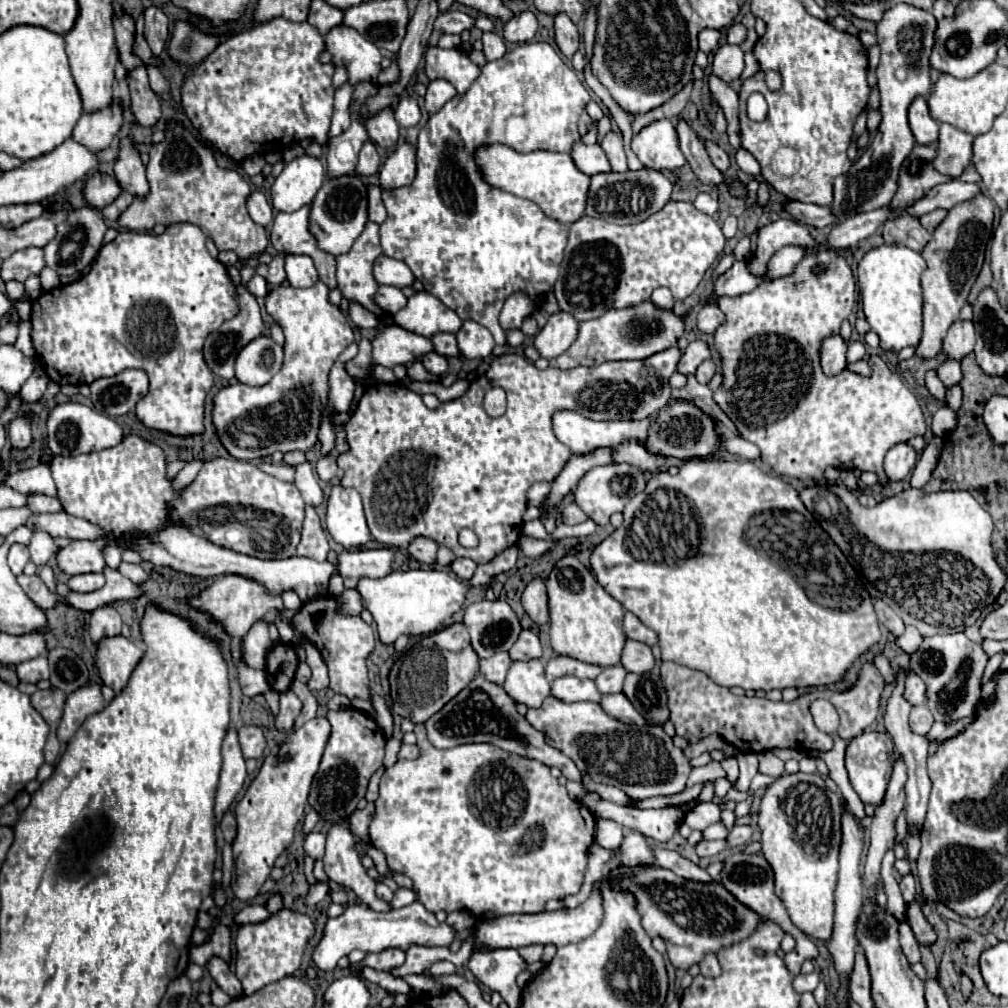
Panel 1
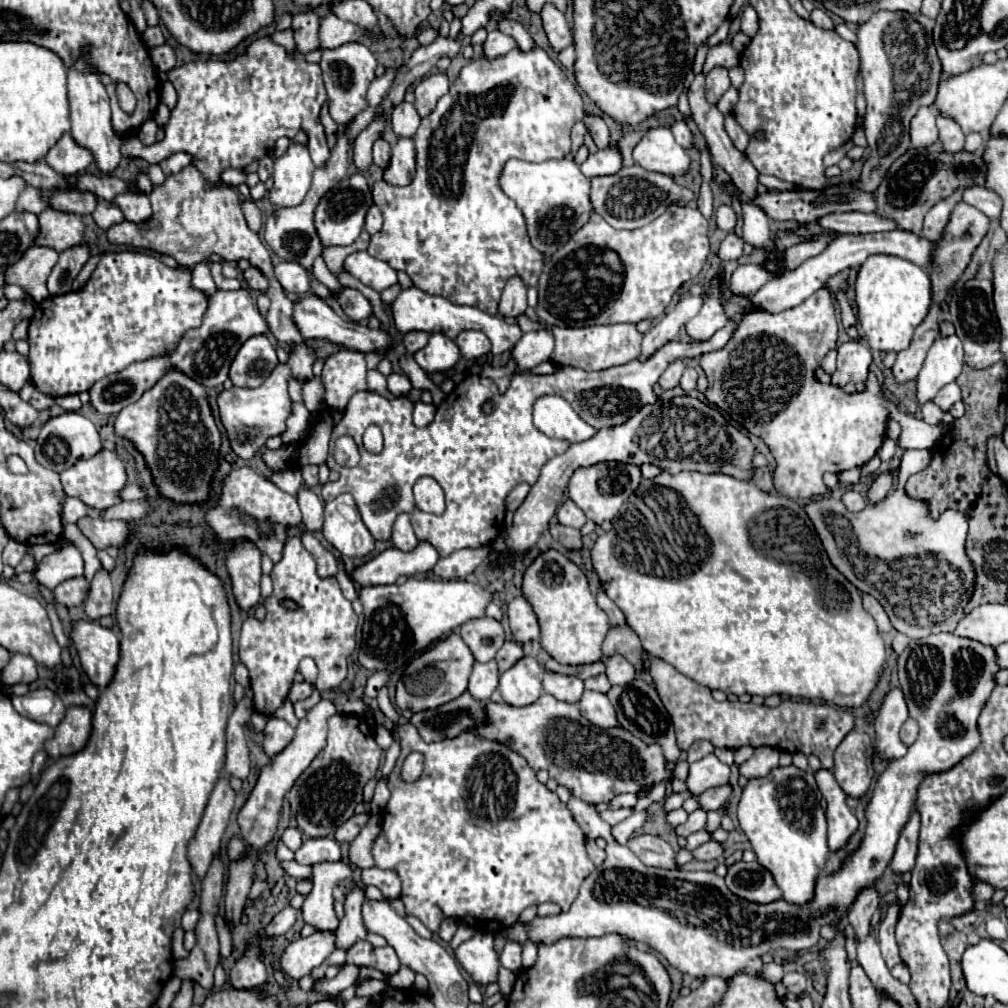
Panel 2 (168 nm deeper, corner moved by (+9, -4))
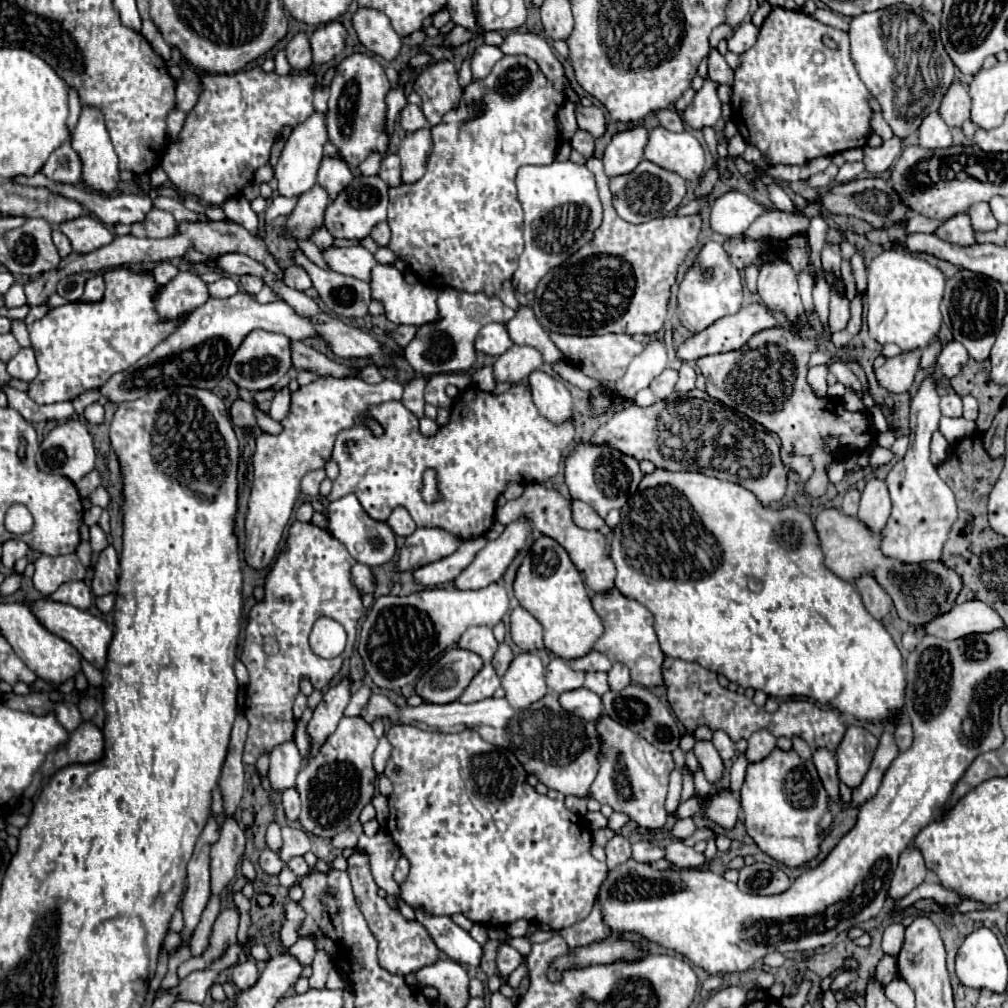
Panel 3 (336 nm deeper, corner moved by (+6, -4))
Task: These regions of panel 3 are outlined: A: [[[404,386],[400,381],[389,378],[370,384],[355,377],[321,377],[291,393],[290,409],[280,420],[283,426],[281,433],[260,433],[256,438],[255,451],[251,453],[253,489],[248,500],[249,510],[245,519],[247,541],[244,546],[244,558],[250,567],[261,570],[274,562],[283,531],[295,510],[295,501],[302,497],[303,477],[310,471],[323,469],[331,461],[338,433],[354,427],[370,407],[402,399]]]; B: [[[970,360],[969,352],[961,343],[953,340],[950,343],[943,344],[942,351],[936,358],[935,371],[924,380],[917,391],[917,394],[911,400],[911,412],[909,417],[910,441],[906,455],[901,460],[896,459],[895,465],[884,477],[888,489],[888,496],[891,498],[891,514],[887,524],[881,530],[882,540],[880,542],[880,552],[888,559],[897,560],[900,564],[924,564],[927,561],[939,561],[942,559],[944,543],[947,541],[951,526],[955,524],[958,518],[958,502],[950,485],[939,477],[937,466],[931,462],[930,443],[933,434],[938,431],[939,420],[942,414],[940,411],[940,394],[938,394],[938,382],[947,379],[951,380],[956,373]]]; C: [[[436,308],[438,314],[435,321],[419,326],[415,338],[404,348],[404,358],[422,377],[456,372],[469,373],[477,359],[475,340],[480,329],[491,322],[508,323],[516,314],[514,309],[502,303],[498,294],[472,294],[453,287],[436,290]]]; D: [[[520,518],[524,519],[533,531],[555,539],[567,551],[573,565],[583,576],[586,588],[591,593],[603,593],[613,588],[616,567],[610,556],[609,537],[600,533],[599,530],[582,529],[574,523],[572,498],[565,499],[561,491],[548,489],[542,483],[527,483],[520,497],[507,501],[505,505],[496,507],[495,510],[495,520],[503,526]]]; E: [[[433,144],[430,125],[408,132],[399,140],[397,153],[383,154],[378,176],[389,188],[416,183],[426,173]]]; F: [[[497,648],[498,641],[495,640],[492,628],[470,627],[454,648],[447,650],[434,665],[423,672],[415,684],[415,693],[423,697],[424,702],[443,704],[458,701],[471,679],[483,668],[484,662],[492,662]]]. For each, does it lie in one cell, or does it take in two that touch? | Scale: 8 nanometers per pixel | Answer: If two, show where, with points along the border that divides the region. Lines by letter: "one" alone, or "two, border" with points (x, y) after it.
A: one
B: one
C: one
D: one
E: two, border (396, 153), (400, 161), (401, 180), (403, 183)
F: two, border (455, 646), (474, 652), (483, 662)

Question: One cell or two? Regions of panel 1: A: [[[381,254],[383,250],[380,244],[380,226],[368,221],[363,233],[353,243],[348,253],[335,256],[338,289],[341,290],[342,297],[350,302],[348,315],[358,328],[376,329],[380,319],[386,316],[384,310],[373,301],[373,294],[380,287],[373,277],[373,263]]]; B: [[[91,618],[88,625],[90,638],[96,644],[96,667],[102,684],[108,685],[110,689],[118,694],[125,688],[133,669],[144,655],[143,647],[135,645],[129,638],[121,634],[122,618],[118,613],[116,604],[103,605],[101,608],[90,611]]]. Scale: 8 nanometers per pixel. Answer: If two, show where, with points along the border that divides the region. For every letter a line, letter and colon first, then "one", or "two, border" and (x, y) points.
A: two, border (349, 301), (355, 300), (380, 318)
B: two, border (120, 634), (103, 636), (96, 644)

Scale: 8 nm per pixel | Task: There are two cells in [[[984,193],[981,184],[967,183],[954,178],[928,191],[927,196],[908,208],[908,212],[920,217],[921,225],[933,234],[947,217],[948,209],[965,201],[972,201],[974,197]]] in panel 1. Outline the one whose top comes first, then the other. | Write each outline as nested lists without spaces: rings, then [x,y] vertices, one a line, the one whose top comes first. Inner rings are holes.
[[[959,178],[937,185],[927,192],[927,196],[916,201],[908,208],[910,215],[922,217],[935,209],[952,209],[955,205],[965,201],[972,201],[977,195],[984,194],[981,184],[967,183]]]
[[[935,209],[929,213],[925,213],[920,217],[920,223],[929,233],[934,233],[935,229],[945,220],[945,217],[948,215],[948,210],[945,209]]]

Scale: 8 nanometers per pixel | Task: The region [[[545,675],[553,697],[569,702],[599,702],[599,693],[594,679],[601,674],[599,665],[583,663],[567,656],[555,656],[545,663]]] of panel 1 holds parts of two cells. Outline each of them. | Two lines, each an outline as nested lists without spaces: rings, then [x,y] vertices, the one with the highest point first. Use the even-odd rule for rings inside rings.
[[[555,656],[545,663],[545,675],[549,682],[557,680],[565,675],[573,675],[578,679],[594,680],[603,668],[599,665],[583,663],[567,656]]]
[[[565,675],[550,682],[551,695],[569,702],[599,702],[602,694],[599,693],[594,680],[578,679],[573,675]]]

